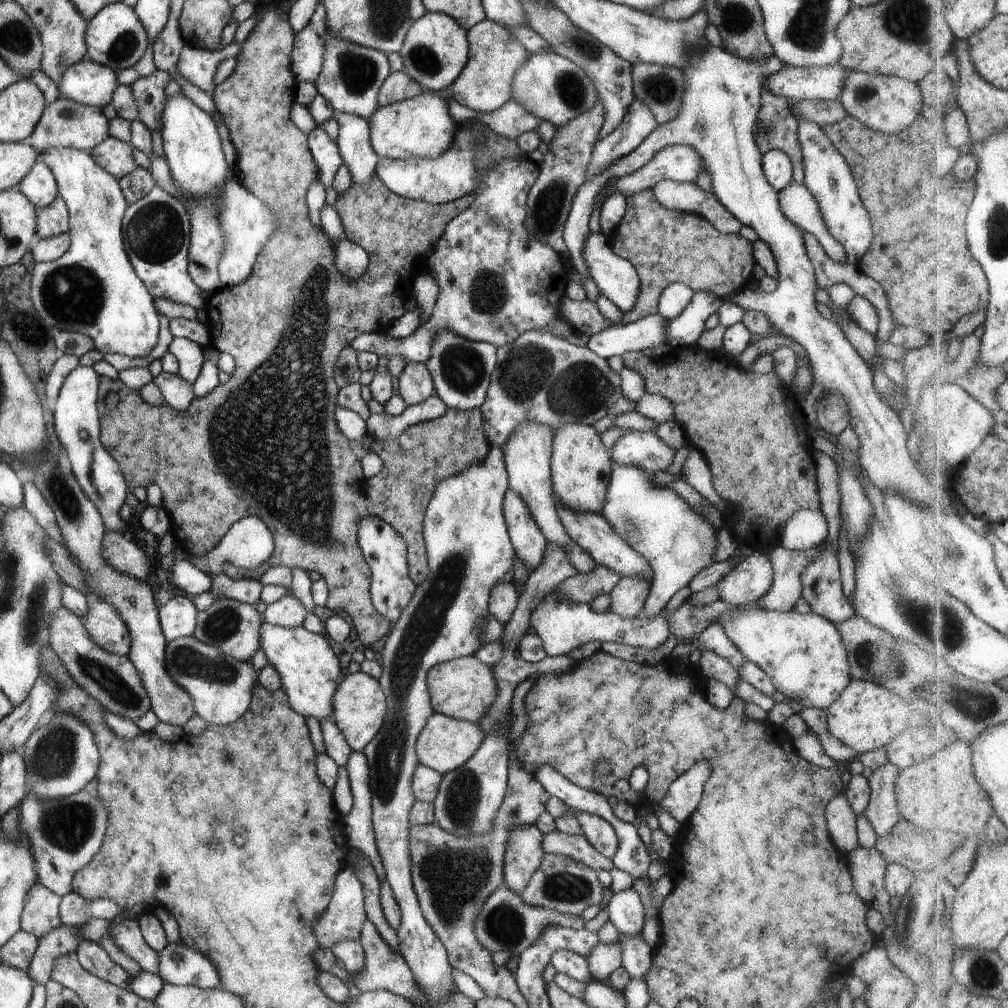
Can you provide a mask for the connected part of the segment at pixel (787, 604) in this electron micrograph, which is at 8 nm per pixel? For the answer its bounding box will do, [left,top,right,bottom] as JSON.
[754,544,822,611]

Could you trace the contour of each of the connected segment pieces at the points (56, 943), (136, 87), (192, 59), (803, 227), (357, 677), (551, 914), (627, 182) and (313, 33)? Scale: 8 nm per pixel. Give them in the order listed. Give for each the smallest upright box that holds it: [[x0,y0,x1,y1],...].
[[25,925,83,986],[129,70,172,131],[178,42,242,98],[778,184,846,264],[331,670,386,751],[475,883,584,956],[600,145,705,200],[290,2,326,84]]

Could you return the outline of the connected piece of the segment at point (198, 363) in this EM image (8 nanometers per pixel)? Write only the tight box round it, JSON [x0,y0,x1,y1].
[168,337,204,385]

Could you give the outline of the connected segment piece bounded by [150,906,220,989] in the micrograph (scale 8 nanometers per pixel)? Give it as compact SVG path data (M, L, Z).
M154 906L150 910L163 928L167 945L158 953L159 965L156 975L158 975L165 983L171 985L194 985L201 989L213 989L219 985L220 977L213 962L206 958L201 952L186 946L179 937L178 925L176 919L163 908Z

